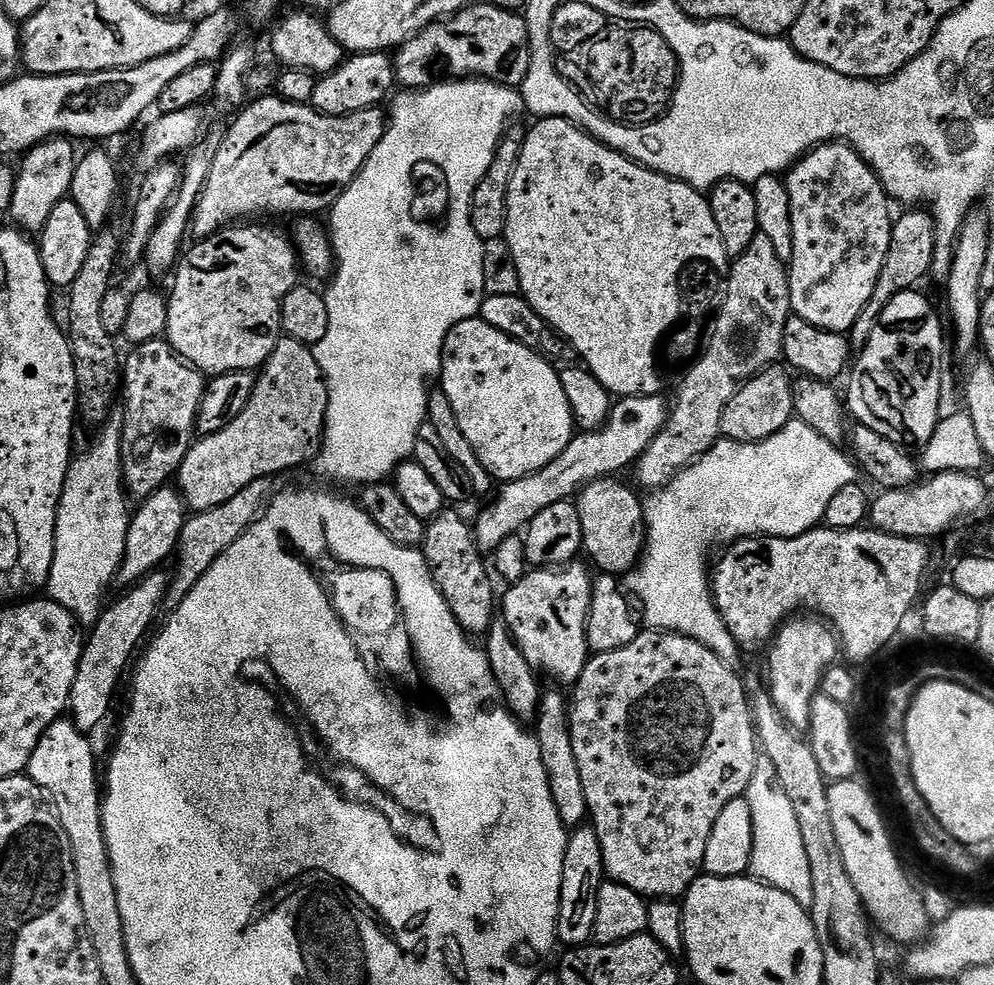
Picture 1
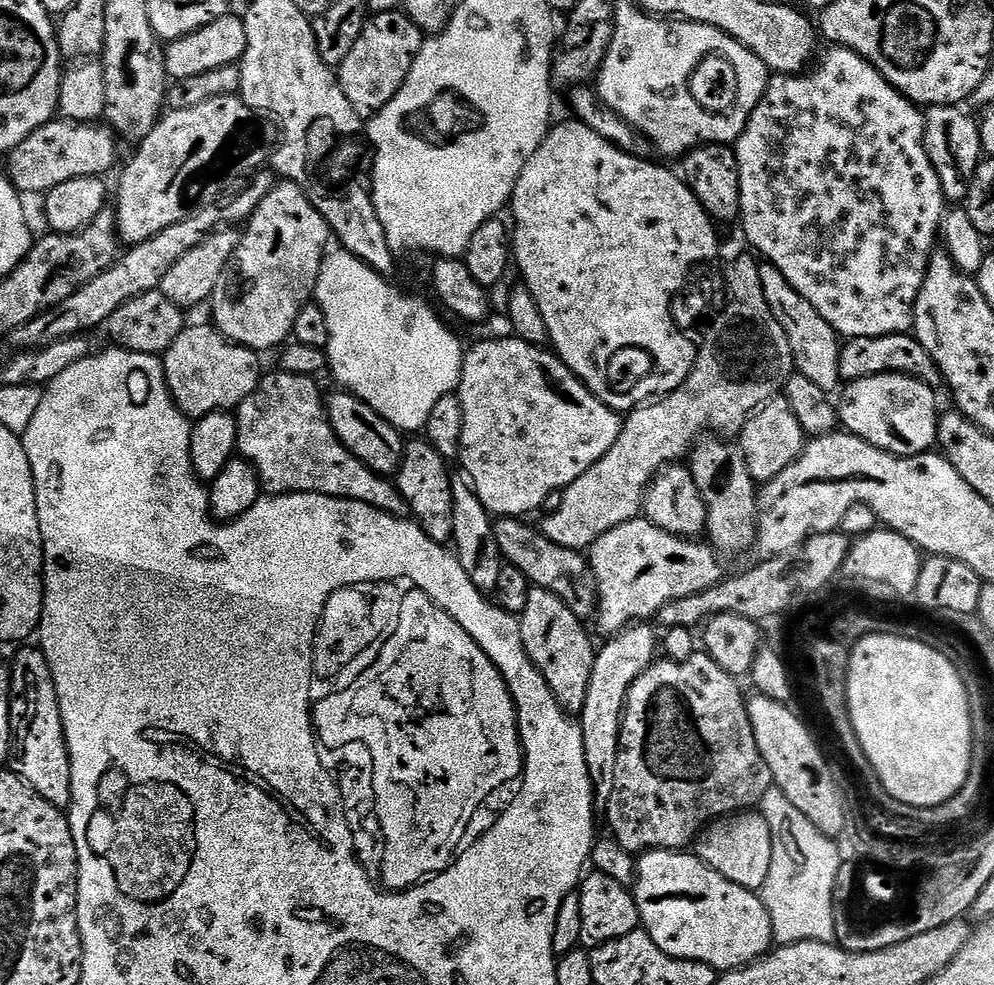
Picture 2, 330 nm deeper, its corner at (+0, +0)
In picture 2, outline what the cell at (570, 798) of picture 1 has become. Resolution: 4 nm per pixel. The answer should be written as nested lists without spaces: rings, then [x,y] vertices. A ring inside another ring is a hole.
[[[532,588],[530,599],[526,602],[526,610],[518,613],[522,630],[522,646],[526,646],[526,654],[534,666],[546,678],[546,686],[554,694],[558,706],[562,706],[569,714],[579,714],[586,706],[586,690],[590,690],[590,674],[594,670],[594,658],[597,649],[592,648],[592,640],[588,637],[585,621],[580,620],[558,598],[558,594],[550,594],[550,590]]]

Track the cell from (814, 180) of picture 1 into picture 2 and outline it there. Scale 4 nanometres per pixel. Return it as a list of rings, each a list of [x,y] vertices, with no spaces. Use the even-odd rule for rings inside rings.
[[[835,46],[827,50],[829,52],[824,57],[819,57],[820,65],[818,60],[807,74],[773,75],[769,79],[768,89],[764,91],[764,97],[750,114],[744,132],[736,139],[734,147],[738,158],[738,178],[742,182],[738,224],[739,227],[744,227],[742,235],[749,245],[767,263],[782,270],[786,282],[790,282],[790,286],[798,290],[798,294],[802,294],[802,298],[806,298],[806,302],[810,302],[810,306],[814,306],[814,310],[818,310],[818,314],[822,314],[826,322],[830,322],[837,336],[870,338],[899,332],[911,333],[918,294],[922,290],[922,282],[926,282],[926,270],[937,251],[936,240],[938,244],[946,213],[942,186],[938,182],[938,174],[926,154],[924,145],[924,112],[921,105],[915,104],[910,98],[902,95],[893,84],[886,82],[886,78],[878,74],[875,66],[866,62],[866,58],[862,58],[854,50]]]

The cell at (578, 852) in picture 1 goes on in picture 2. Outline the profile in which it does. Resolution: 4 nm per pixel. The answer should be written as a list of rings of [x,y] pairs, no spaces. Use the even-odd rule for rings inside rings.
[[[636,622],[617,632],[615,636],[605,639],[604,645],[599,645],[594,658],[594,670],[590,674],[590,690],[586,690],[586,706],[578,714],[578,723],[582,730],[582,746],[586,750],[586,768],[590,770],[592,790],[596,793],[597,809],[607,809],[610,794],[614,794],[614,770],[618,767],[618,746],[620,731],[624,721],[624,703],[628,700],[630,686],[651,666],[658,656],[658,632],[648,622]]]

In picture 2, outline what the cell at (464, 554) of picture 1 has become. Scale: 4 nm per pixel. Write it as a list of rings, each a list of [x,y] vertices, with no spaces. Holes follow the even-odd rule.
[[[412,438],[404,445],[404,457],[394,477],[395,487],[400,489],[402,498],[408,504],[411,519],[430,539],[443,545],[447,545],[454,534],[453,477],[448,476],[448,468],[449,461],[444,460],[427,439]]]

